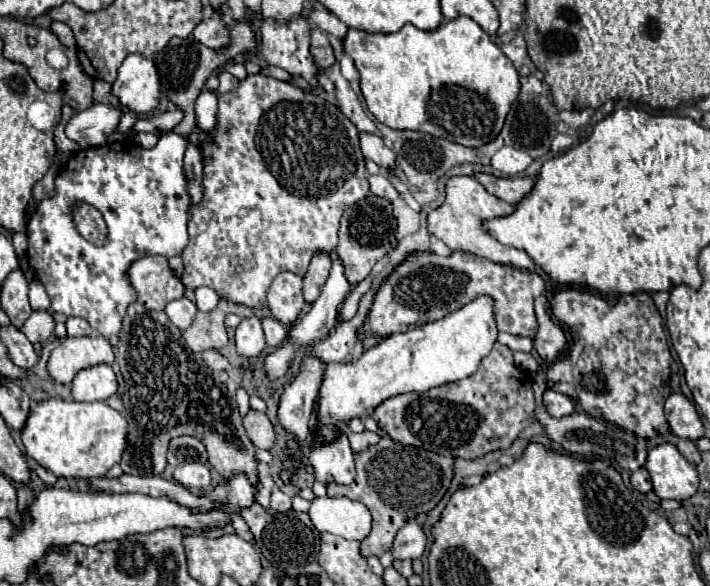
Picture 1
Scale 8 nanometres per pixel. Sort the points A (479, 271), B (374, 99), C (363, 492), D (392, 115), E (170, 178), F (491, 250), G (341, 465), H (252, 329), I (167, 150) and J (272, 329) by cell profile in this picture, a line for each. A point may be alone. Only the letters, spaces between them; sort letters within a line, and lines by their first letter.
A
B D
C
E I
F
G
H
J

